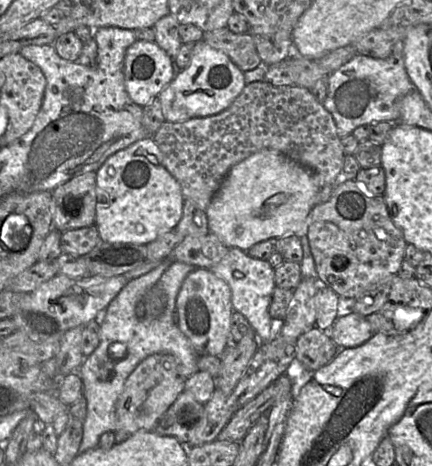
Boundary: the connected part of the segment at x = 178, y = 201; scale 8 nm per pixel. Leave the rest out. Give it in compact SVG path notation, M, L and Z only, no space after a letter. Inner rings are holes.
M152 137L111 155L96 171L96 219L102 241L146 245L175 229L182 217L184 196L179 182L163 164Z

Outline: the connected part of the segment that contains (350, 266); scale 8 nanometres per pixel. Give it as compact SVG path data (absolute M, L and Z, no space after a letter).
M352 179L338 185L326 202L312 208L307 218L305 235L320 284L332 288L342 298L359 297L388 276L397 274L401 263L405 260L408 244L401 230L393 223L384 197L367 193Z

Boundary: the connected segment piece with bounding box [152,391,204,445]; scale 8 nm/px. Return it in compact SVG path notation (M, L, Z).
M183 391L158 420L152 431L172 436L186 445L203 416L204 404L196 401L191 393Z

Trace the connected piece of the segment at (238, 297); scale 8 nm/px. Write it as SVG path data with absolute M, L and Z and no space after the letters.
M230 247L227 254L210 270L222 278L231 289L234 311L241 313L255 330L260 343L268 343L276 336L276 326L269 313L275 288L274 269L267 260L251 257L246 251Z

